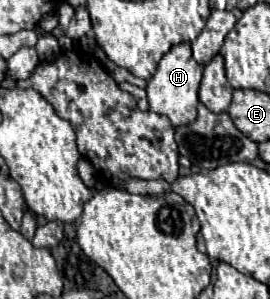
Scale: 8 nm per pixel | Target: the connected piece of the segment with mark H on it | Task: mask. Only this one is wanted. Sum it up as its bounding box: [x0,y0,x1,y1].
[147,43,203,127]

